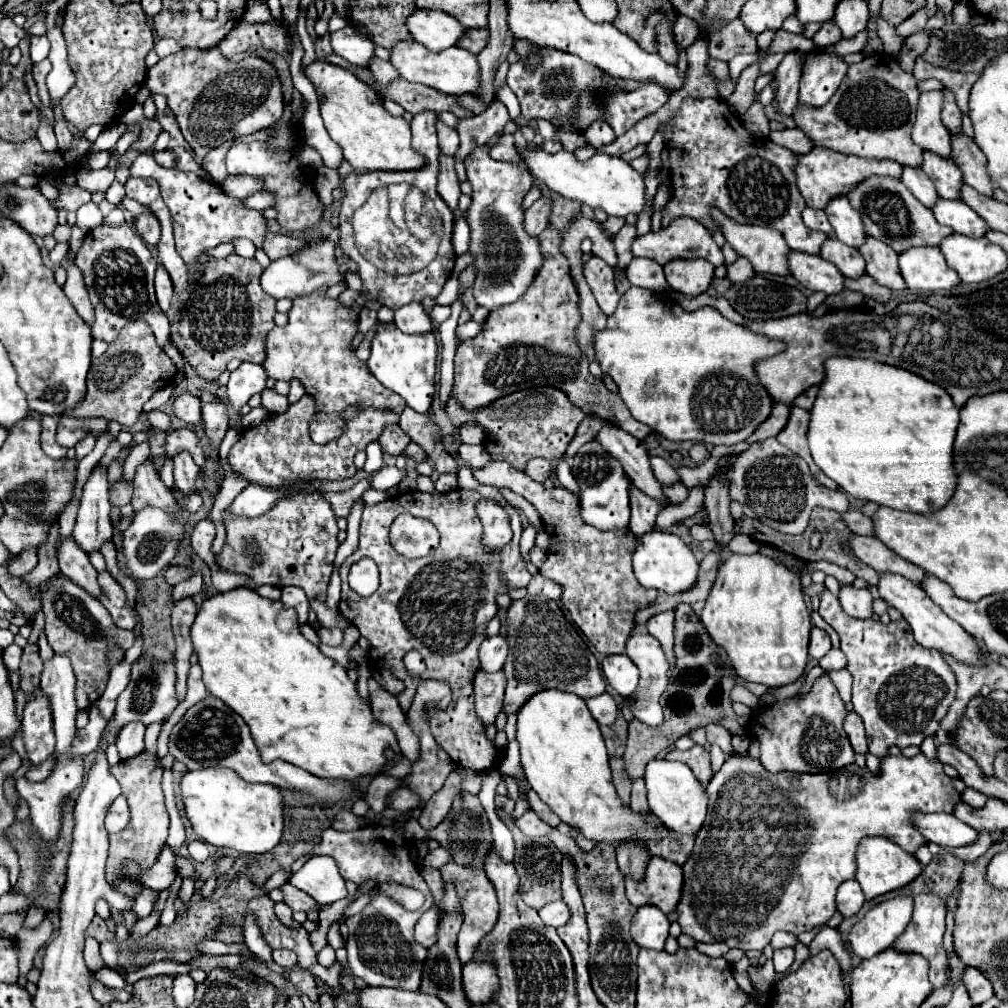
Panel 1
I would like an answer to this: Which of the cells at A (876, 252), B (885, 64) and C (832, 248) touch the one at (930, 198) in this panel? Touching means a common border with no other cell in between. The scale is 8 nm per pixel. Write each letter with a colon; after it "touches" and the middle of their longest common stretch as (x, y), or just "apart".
A: apart
B: touches (911, 166)
C: apart

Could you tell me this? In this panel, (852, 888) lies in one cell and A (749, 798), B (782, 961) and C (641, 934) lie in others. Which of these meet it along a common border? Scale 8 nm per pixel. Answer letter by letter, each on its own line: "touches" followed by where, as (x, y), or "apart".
A: touches (838, 889)
B: apart
C: apart

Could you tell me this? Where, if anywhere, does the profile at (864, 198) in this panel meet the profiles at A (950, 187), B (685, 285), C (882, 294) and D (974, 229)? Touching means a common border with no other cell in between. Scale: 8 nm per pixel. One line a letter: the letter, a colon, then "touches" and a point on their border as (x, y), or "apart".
A: apart
B: apart
C: apart
D: touches (940, 223)

